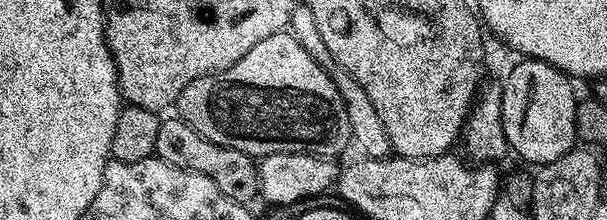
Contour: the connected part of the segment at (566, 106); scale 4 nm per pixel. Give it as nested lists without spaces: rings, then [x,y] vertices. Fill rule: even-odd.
[[[518,59],[518,64],[505,76],[505,82],[500,85],[502,90],[502,128],[506,142],[511,152],[522,156],[526,165],[540,166],[562,158],[578,143],[577,106],[579,96],[573,93],[574,81],[542,60]]]

